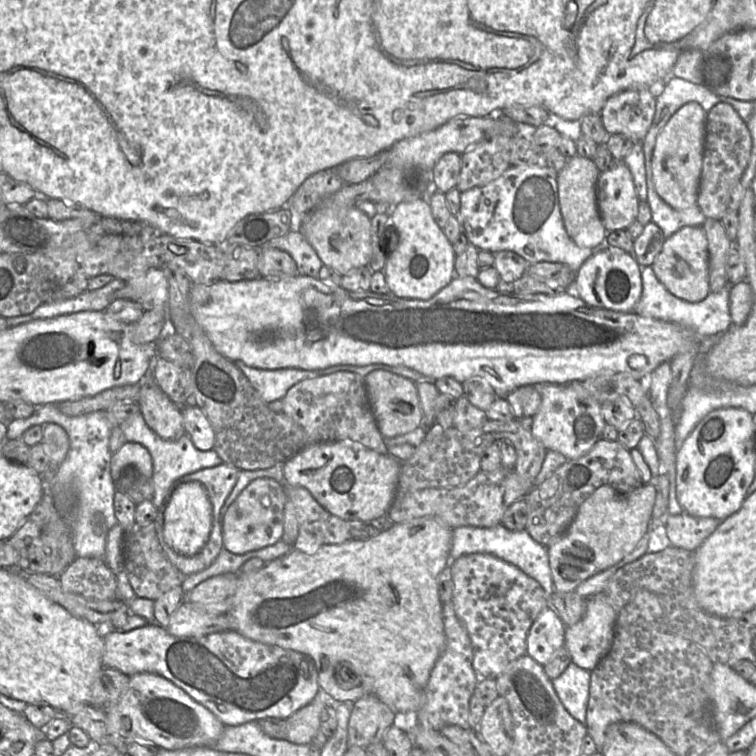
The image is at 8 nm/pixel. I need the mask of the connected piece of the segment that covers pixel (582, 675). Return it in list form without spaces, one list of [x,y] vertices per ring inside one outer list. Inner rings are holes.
[[[570,662],[563,673],[551,682],[564,708],[574,719],[585,725],[590,671]]]

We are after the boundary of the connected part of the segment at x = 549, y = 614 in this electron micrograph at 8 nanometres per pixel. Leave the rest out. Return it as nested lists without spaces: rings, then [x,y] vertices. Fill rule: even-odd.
[[[547,606],[532,623],[526,639],[526,654],[541,666],[564,646],[566,626],[555,609]]]

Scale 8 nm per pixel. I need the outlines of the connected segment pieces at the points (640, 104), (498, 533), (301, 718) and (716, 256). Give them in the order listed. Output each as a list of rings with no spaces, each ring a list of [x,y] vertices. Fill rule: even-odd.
[[[632,87],[610,96],[600,112],[608,135],[624,134],[642,142],[654,118],[656,96],[650,87]]]
[[[501,523],[492,527],[461,526],[452,529],[452,540],[450,547],[450,562],[463,555],[484,553],[493,555],[520,569],[527,576],[536,580],[542,587],[547,598],[551,598],[554,584],[549,566],[547,547],[536,542],[524,529],[521,531],[510,531]]]
[[[316,696],[308,705],[288,717],[286,740],[295,744],[310,745],[321,728],[321,713],[325,707],[325,703]]]
[[[706,218],[701,227],[707,239],[709,289],[715,292],[727,284],[725,262],[734,241],[729,239],[720,220]]]

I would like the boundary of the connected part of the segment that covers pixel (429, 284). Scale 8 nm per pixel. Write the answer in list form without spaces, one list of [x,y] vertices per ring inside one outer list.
[[[421,199],[395,205],[390,210],[390,221],[399,232],[398,245],[388,255],[383,269],[390,294],[408,299],[431,299],[455,277],[453,244],[434,220],[430,205]]]

